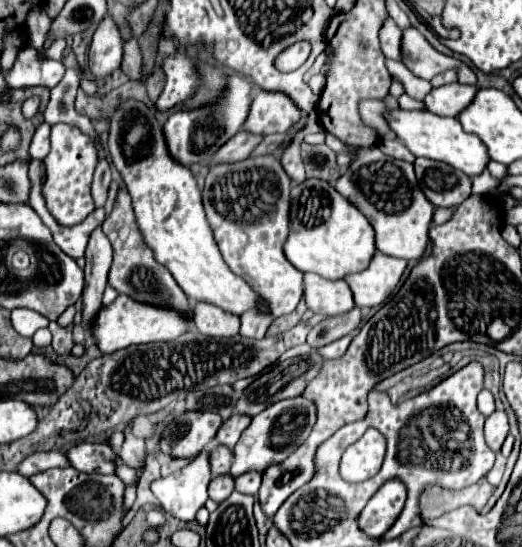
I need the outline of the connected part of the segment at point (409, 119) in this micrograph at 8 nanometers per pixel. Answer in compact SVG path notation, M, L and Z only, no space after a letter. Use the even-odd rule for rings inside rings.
M386 110L386 120L390 128L398 134L398 140L404 142L414 156L424 156L430 160L440 160L452 168L464 172L468 178L480 176L490 162L484 142L476 134L464 132L458 118L442 118L428 110Z

